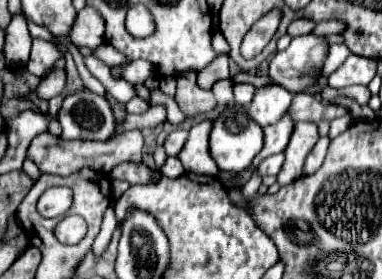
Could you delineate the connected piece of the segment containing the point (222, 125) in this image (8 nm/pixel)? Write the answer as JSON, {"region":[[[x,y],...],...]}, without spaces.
{"region":[[[226,107],[214,121],[212,131],[208,135],[208,147],[210,155],[218,167],[218,171],[226,173],[240,173],[242,169],[250,167],[254,155],[262,147],[262,127],[256,127],[252,119],[248,119],[248,113],[242,111],[242,107]]]}

